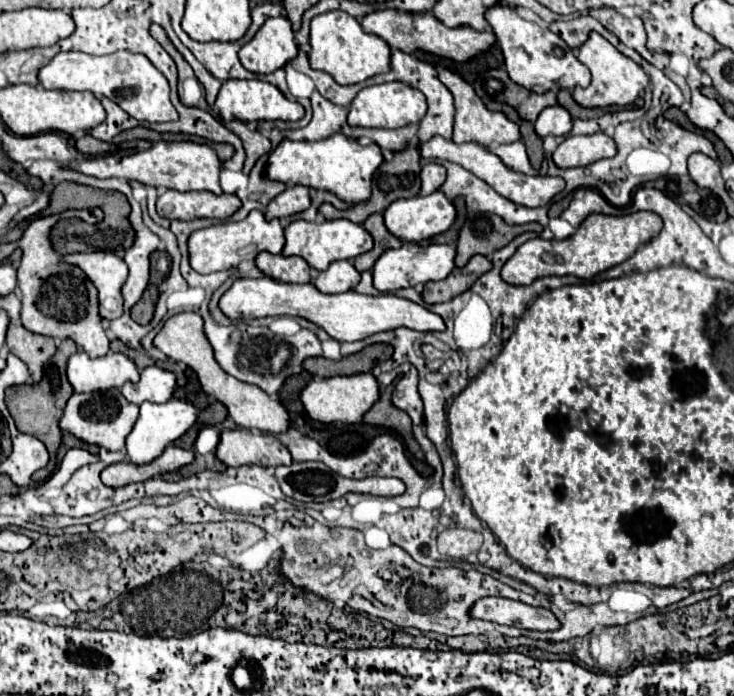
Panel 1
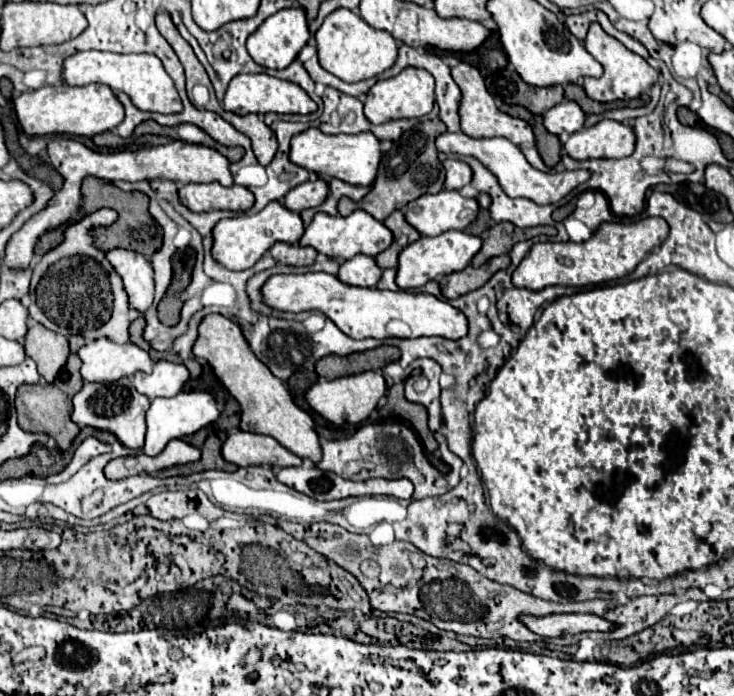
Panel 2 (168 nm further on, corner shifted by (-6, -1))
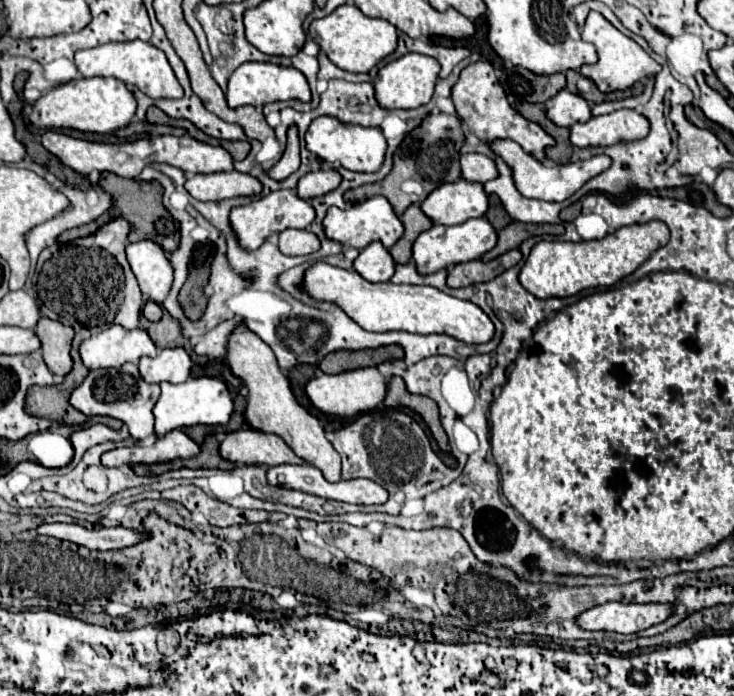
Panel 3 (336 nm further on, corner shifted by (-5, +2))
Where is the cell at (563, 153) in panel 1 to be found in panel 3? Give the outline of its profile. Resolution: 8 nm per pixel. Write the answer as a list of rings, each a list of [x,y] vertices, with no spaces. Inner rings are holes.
[[[618,109],[614,113],[608,115],[598,115],[592,117],[586,123],[576,123],[570,127],[570,141],[576,147],[606,147],[606,145],[614,145],[618,141],[632,141],[632,139],[644,139],[650,133],[650,125],[648,119],[634,111],[634,109]]]

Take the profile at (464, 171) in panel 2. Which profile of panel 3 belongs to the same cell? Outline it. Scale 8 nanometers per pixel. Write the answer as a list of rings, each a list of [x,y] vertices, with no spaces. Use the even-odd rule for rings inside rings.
[[[480,153],[460,155],[460,165],[462,165],[462,177],[466,181],[486,183],[486,181],[498,177],[498,167],[496,167],[494,159],[480,155]]]

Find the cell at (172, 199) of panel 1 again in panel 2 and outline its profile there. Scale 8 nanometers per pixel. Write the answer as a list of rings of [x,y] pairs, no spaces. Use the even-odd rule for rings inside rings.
[[[183,184],[179,188],[179,202],[185,204],[191,212],[211,212],[211,210],[229,210],[229,212],[247,212],[255,198],[243,186],[221,186],[211,184]]]

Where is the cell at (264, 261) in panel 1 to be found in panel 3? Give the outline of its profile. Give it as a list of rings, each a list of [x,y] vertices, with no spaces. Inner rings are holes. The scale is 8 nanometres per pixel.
[[[284,229],[278,247],[284,255],[308,255],[320,249],[320,239],[310,229]]]

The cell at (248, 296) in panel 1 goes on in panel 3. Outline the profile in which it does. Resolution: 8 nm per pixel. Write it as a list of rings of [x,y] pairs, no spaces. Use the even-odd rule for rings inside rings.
[[[318,261],[306,271],[304,289],[320,301],[332,301],[340,305],[360,327],[366,331],[408,331],[420,335],[450,335],[466,345],[488,343],[494,337],[494,323],[490,317],[474,303],[466,299],[452,297],[434,287],[420,285],[394,285],[386,283],[370,283],[354,269],[334,267],[330,263]]]

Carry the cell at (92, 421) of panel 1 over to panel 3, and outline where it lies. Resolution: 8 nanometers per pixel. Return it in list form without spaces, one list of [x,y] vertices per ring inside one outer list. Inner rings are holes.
[[[126,363],[116,369],[94,369],[86,375],[84,383],[72,393],[70,403],[82,411],[84,415],[110,415],[114,419],[120,419],[128,425],[132,437],[136,441],[142,441],[150,435],[154,435],[154,415],[152,409],[158,401],[160,385],[158,383],[146,383],[140,377],[138,365]]]

